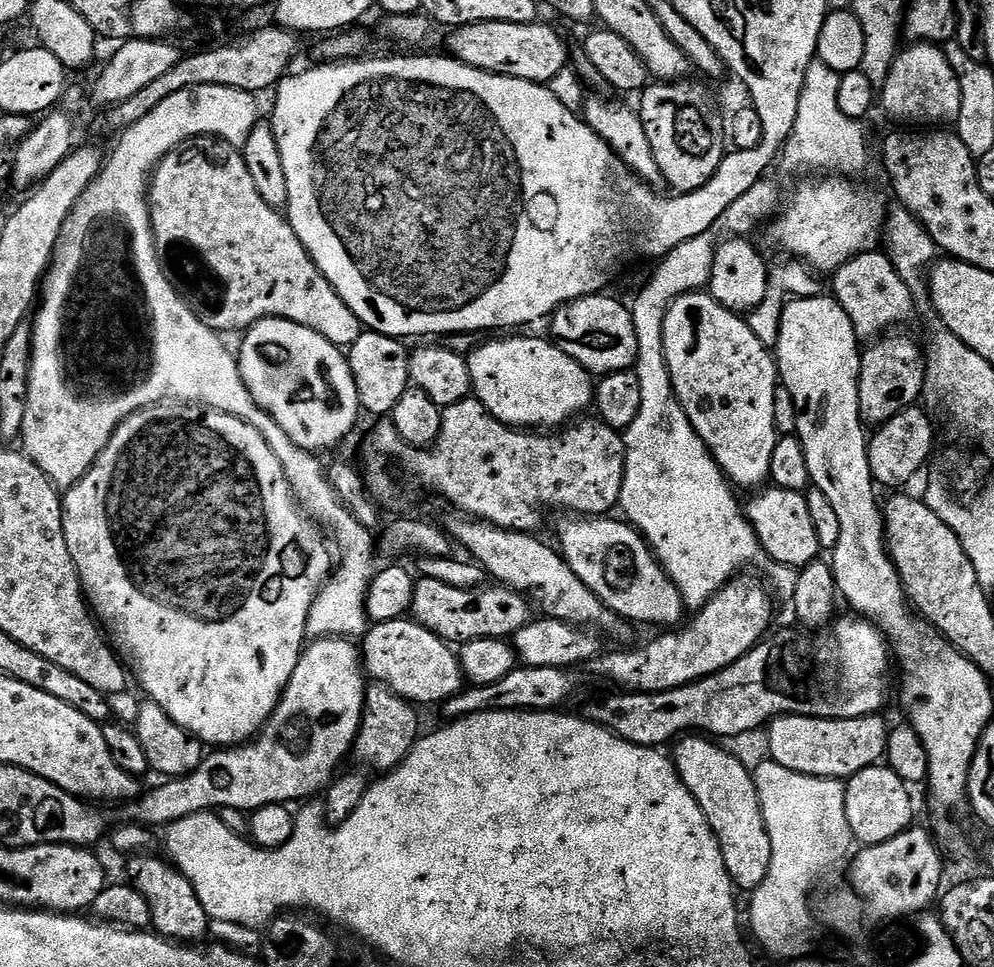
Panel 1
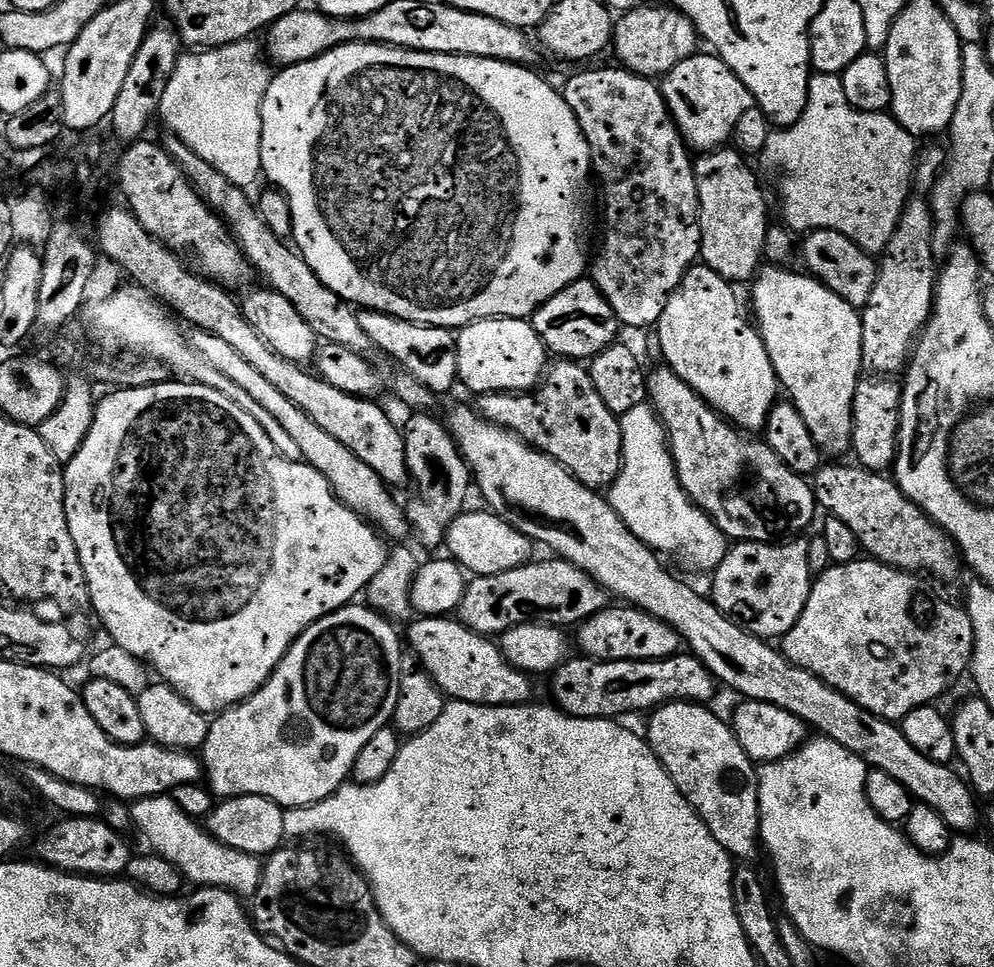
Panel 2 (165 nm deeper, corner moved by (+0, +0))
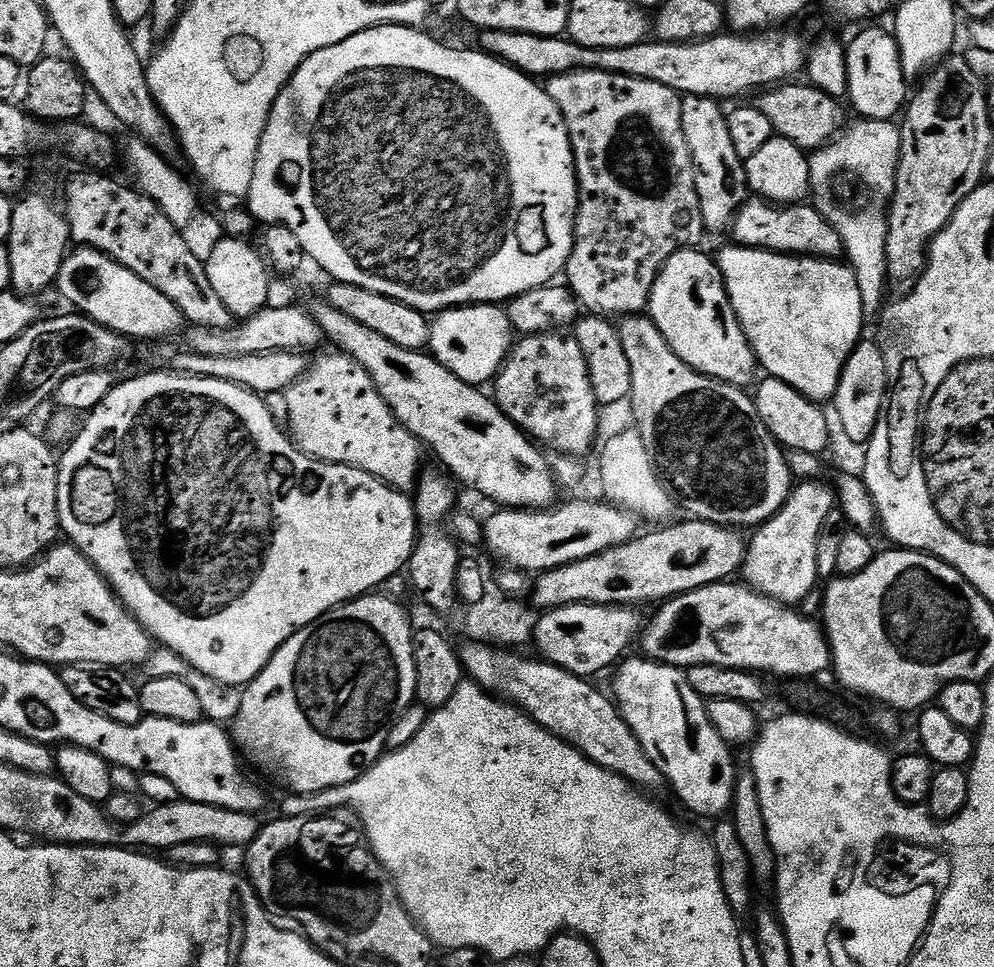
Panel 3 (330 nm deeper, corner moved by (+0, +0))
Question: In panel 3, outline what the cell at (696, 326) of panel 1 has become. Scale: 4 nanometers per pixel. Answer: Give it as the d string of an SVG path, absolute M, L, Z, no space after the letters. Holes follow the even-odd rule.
M682 248L664 263L648 299L647 315L686 366L724 384L747 389L753 383L752 375L758 372L756 354L734 314L719 263L700 251L704 250Z

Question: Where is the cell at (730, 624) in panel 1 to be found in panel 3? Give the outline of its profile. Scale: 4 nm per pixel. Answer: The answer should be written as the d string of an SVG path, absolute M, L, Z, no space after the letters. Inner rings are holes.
M797 483L787 502L765 524L759 525L751 533L752 540L750 536L747 541L742 569L743 583L771 600L777 600L779 604L800 606L800 603L816 588L816 575L822 568L822 562L818 558L818 532L826 519L826 514L835 509L838 504L837 493L831 487L828 489L826 485L820 483Z

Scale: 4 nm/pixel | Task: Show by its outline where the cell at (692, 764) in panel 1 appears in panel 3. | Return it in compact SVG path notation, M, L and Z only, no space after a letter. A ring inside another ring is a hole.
M625 659L619 665L621 668L620 673L616 676L614 700L620 709L620 715L638 738L638 742L643 746L644 753L648 755L650 762L654 762L654 766L658 766L658 770L664 775L670 788L672 784L677 798L694 815L723 817L731 809L736 789L738 767L736 768L736 762L732 758L733 749L711 724L704 697L699 696L692 689L687 675L681 669L669 664L660 664L656 660L639 659Z

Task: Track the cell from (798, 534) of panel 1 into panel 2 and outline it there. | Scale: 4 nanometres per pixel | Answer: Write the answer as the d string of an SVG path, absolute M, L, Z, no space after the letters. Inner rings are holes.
M659 367L647 373L648 400L668 433L668 448L672 452L676 477L684 493L724 531L729 541L770 544L804 534L800 532L811 526L812 519L818 513L813 485L790 470L790 466L786 466L786 462L782 462L782 458L778 458L778 454L774 454L763 439L737 428L713 410L685 380L674 374L672 368Z

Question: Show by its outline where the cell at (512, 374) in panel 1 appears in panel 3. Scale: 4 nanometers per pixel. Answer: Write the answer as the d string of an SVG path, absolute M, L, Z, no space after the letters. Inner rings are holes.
M470 304L447 308L431 321L428 348L446 370L473 386L495 381L514 343L514 329L507 311L495 304Z

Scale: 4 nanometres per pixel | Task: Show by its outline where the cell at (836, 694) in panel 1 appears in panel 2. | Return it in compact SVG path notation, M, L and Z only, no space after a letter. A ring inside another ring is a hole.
M861 558L849 564L832 564L823 573L815 577L812 593L808 596L808 601L798 618L798 622L794 622L792 629L782 637L784 657L790 660L794 666L814 674L834 690L846 694L846 698L850 698L858 706L870 710L870 714L880 717L881 720L893 722L904 720L906 714L910 714L910 710L923 704L936 702L936 699L947 690L948 684L954 683L963 672L965 675L972 662L972 652L976 649L976 635L967 607L961 601L959 604L958 601L943 596L931 583L936 585L931 579L925 578L923 575L892 568L890 565L882 564L871 558Z

